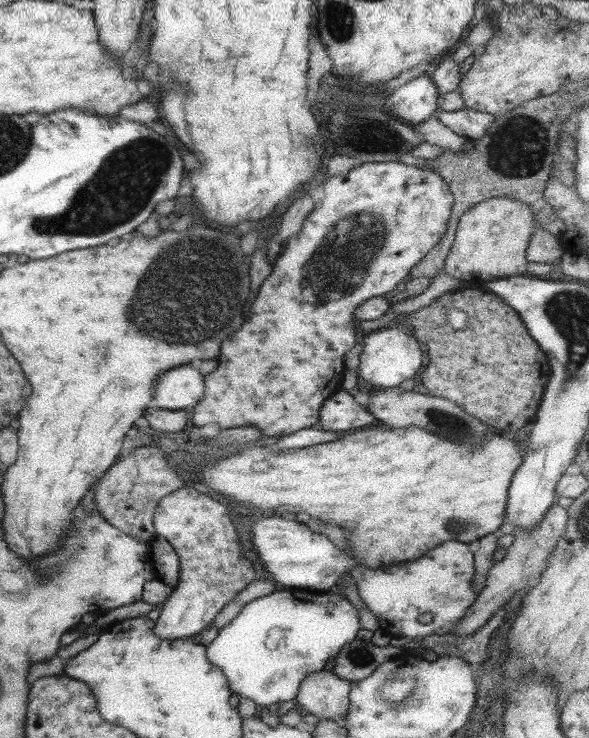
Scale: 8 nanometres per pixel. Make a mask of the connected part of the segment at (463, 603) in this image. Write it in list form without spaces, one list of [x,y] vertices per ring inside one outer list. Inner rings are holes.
[[[445,542],[433,552],[403,566],[370,570],[355,565],[347,572],[355,580],[356,590],[366,607],[377,617],[379,626],[389,636],[405,636],[421,640],[431,634],[451,634],[454,625],[466,614],[475,603],[477,594],[471,587],[473,577],[473,556],[467,550],[468,544]],[[429,614],[431,620],[427,620]],[[421,620],[425,624],[421,624]]]

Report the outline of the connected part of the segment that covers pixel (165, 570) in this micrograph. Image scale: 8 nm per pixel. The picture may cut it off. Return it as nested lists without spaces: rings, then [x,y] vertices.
[[[163,537],[153,539],[149,548],[152,568],[159,581],[173,589],[178,582],[178,558],[173,548]]]

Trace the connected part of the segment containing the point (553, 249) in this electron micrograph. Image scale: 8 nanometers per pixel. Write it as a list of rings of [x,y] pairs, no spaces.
[[[541,226],[535,228],[535,232],[531,234],[525,256],[527,262],[543,262],[543,264],[558,264],[563,248],[557,237],[547,232]]]

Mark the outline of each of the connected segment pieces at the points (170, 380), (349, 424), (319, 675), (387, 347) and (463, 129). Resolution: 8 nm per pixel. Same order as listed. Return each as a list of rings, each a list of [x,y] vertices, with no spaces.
[[[190,364],[175,366],[157,376],[150,405],[176,411],[193,408],[203,398],[203,375]]]
[[[339,390],[331,394],[319,410],[319,426],[322,430],[349,430],[359,428],[373,422],[374,416],[366,411],[366,407],[353,400],[352,394]]]
[[[319,670],[307,674],[298,687],[295,700],[305,710],[307,717],[315,716],[318,720],[340,722],[347,714],[350,682],[341,680],[331,671]]]
[[[402,320],[391,328],[385,327],[366,332],[362,342],[362,350],[358,356],[358,376],[373,385],[374,389],[395,388],[403,380],[412,379],[413,374],[421,366],[419,344],[417,344],[411,326]]]
[[[438,109],[434,115],[448,130],[468,141],[481,140],[487,131],[487,126],[493,122],[494,118],[494,115],[471,109],[455,111],[441,111]]]

